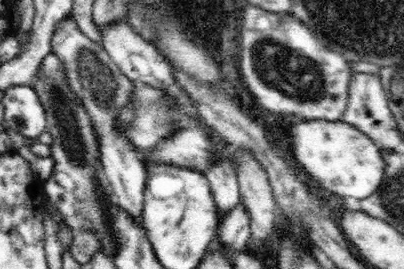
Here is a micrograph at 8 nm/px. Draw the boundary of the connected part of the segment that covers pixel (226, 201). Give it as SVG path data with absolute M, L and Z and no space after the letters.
M223 161L202 171L207 175L217 208L221 213L230 213L241 202L239 183L235 170Z

